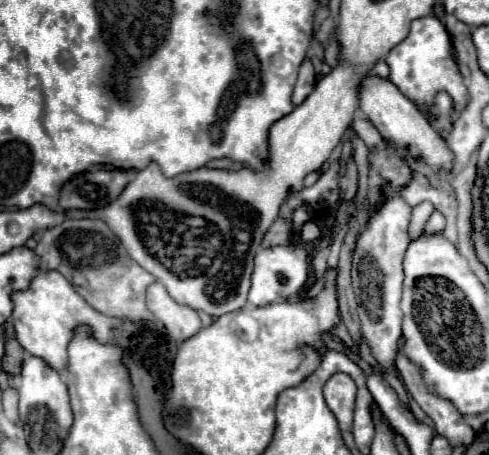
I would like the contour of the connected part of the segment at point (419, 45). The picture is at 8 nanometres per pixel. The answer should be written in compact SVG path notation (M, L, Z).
M437 17L415 19L411 23L411 33L407 35L407 39L389 51L385 63L389 65L387 79L391 79L391 83L395 83L395 87L399 87L399 91L403 91L403 95L407 95L407 99L411 99L415 105L433 109L435 95L443 91L451 95L453 99L451 111L455 115L459 115L463 107L467 107L469 103L467 85L463 83L463 75L455 63L451 37Z

